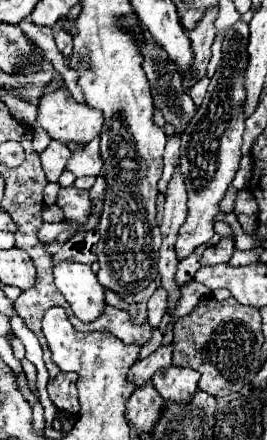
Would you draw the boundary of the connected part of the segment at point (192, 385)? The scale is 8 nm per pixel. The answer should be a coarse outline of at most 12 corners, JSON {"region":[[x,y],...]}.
{"region":[[170,366],[152,382],[164,400],[186,402],[198,390],[198,372]]}

